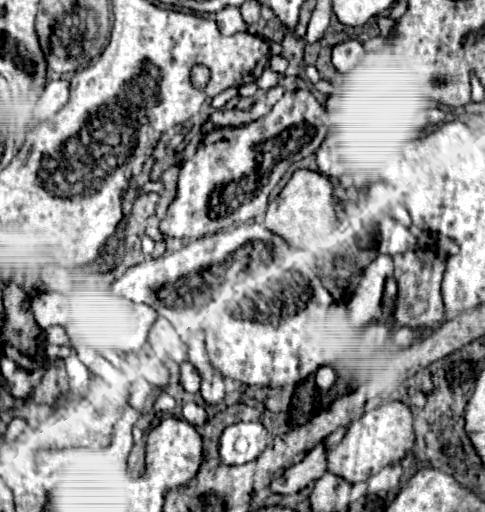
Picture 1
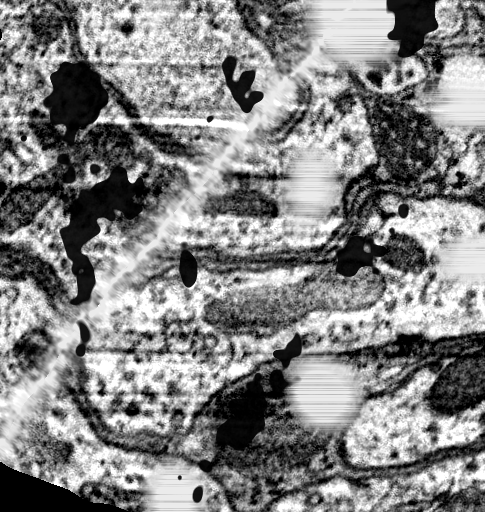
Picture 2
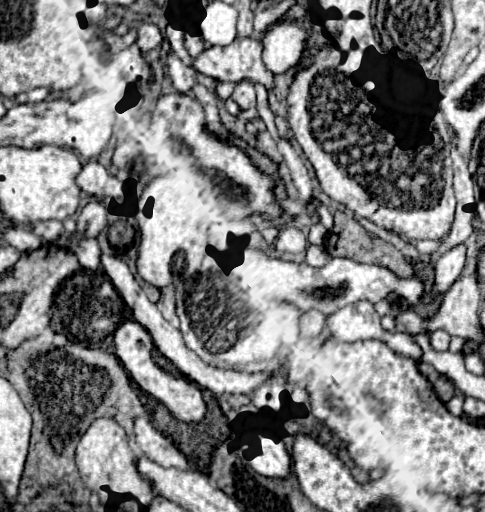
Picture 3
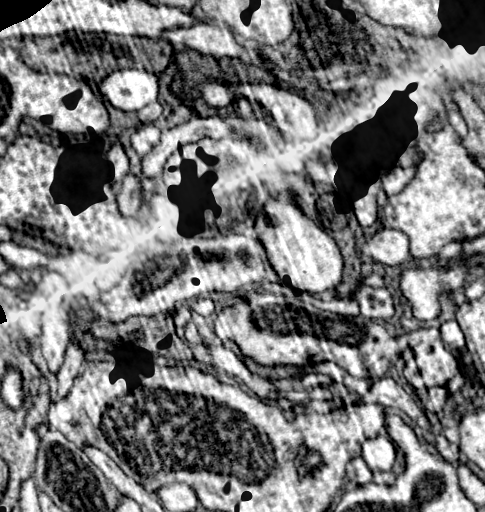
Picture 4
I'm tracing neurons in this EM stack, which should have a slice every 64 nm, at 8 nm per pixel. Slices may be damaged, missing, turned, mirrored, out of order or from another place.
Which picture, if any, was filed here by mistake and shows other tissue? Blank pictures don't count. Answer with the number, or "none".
2

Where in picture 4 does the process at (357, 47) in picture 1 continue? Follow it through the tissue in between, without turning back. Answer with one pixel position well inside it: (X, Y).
(436, 394)

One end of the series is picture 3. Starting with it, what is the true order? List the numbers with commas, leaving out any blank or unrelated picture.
3, 4, 1

